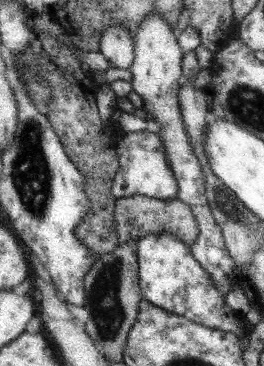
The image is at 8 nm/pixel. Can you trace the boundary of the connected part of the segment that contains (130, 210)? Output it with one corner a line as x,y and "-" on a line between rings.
144,196
119,198
114,218
116,219
116,231
118,231
120,245
146,235
173,234
190,247
200,234
197,215
194,214
190,206
187,206
187,203
176,198
171,200

